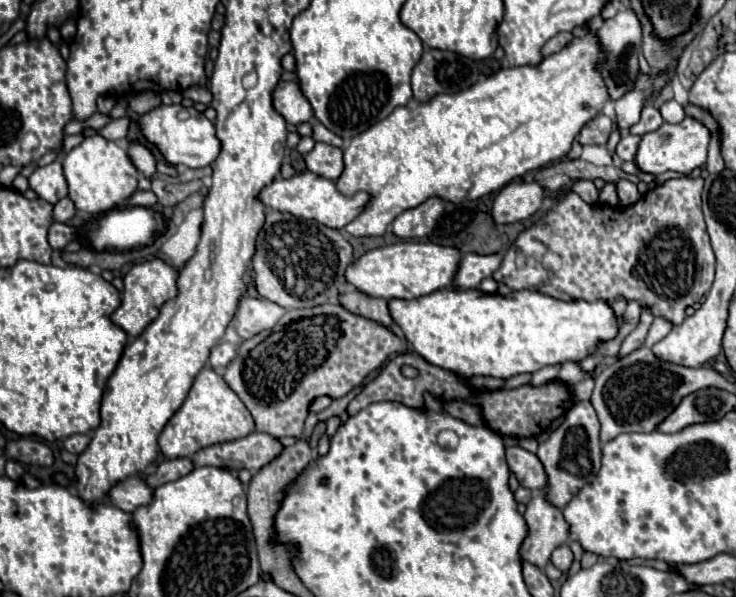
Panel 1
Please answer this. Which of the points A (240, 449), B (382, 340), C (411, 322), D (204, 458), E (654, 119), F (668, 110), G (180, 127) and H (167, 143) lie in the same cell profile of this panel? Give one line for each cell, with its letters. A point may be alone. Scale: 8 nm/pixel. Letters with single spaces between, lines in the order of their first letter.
A D
B
C
E
F
G H

